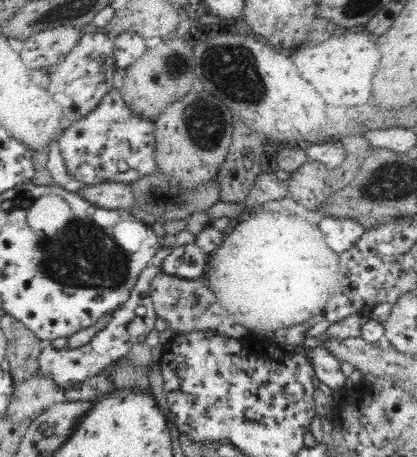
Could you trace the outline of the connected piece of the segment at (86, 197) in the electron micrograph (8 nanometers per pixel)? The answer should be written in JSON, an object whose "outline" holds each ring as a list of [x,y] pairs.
{"outline":[[[105,182],[101,184],[82,185],[75,190],[83,201],[107,210],[126,209],[131,210],[136,206],[131,195],[131,186],[119,182]]]}

